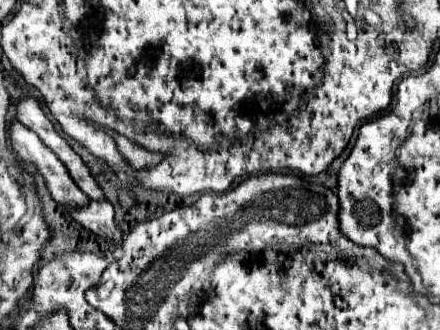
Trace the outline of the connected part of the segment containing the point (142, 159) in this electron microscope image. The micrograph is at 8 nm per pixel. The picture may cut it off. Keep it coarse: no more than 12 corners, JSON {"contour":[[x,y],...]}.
{"contour":[[118,134],[120,152],[132,168],[148,168],[162,160]]}

